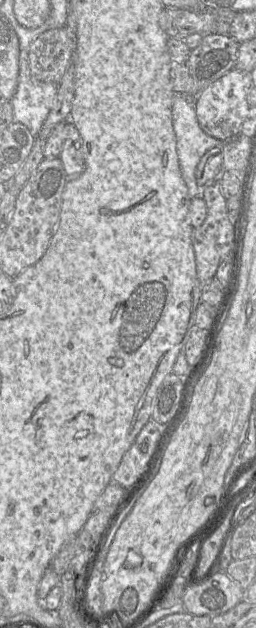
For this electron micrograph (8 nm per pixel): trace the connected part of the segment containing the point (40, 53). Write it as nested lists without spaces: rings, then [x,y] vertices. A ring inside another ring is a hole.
[[[68,25],[38,35],[29,49],[32,76],[40,82],[59,84],[74,61],[76,46],[76,33]]]

